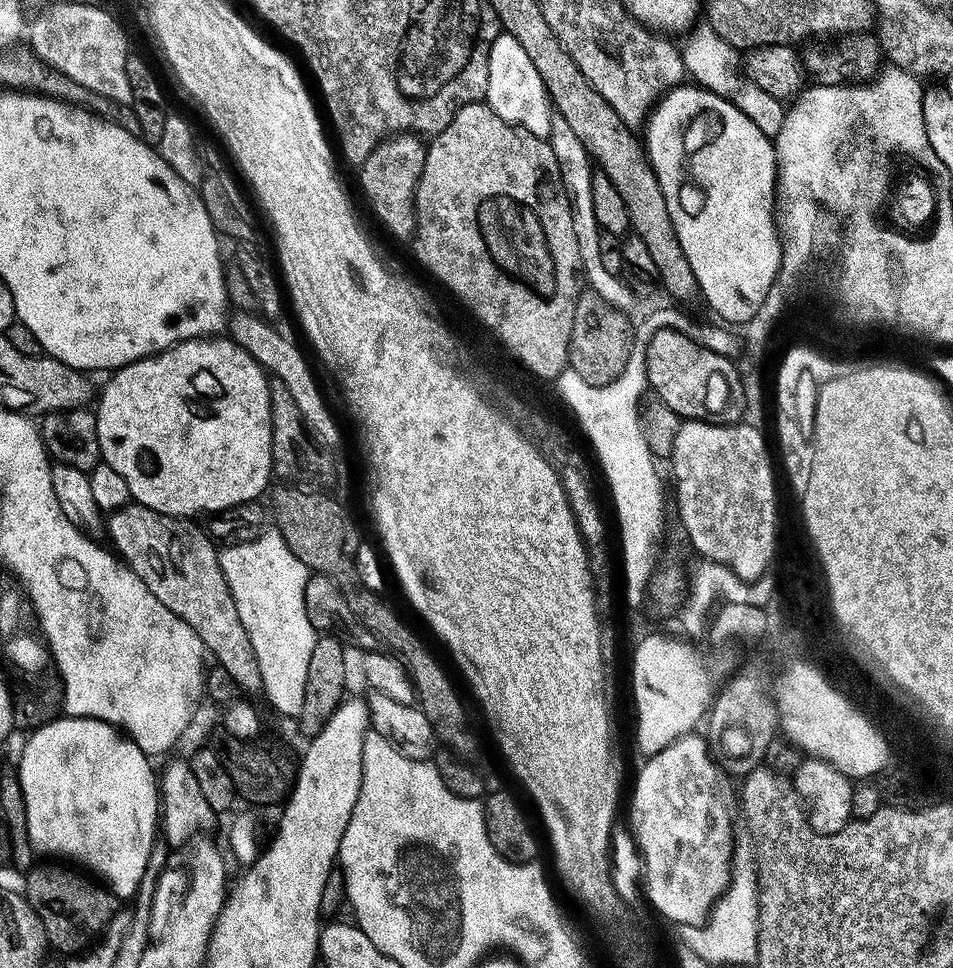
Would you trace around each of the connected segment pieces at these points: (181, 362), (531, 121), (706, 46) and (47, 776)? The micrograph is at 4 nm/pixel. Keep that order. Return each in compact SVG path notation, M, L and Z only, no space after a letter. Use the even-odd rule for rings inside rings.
M204 338L183 340L159 355L145 356L115 369L104 389L99 389L94 404L101 461L126 482L128 495L135 503L153 508L163 516L196 518L199 512L219 514L240 503L259 501L260 495L269 491L268 479L274 476L270 380L268 376L260 380L265 369L256 372L256 380L224 380L228 392L220 392L220 396L240 396L240 400L232 400L232 404L220 400L220 412L212 412L212 400L204 408L204 380L196 376L200 372L200 360L196 360L200 352L196 348L204 348Z
M501 34L492 44L486 102L492 107L494 114L498 114L498 118L522 126L535 136L547 138L550 134L554 113L552 99L548 97L542 77L539 76L538 70L534 70L534 62L530 62L526 50L522 50L518 38Z
M707 24L697 25L688 35L690 35L683 43L681 43L681 56L683 58L683 64L687 75L695 79L693 80L699 87L707 88L709 92L718 94L719 97L726 98L727 101L731 102L736 109L742 110L744 114L752 122L754 126L758 127L758 130L762 131L762 134L766 134L770 138L773 138L780 132L782 122L785 114L785 107L779 100L764 90L757 83L748 79L747 75L743 74L741 67L738 65L739 53L737 49L730 46L715 30L709 27Z
M65 715L63 719L49 719L41 728L35 729L18 759L18 775L28 819L28 838L37 853L53 852L56 856L69 856L93 868L105 880L103 883L113 897L135 897L147 870L152 847L158 840L158 817L162 812L158 776L152 773L153 761L133 742L131 736L105 720L70 715Z

